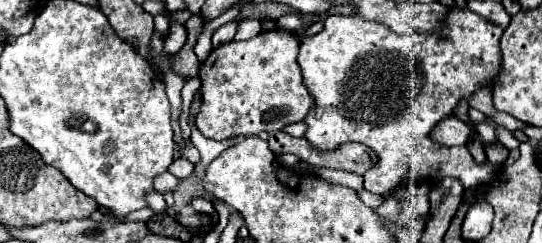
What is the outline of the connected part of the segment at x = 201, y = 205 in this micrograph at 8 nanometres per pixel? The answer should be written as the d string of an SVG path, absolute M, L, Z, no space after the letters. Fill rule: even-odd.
M195 198L191 201L191 205L197 212L206 213L212 217L213 220L210 226L214 227L217 225L219 220L218 213L211 202L203 198Z

